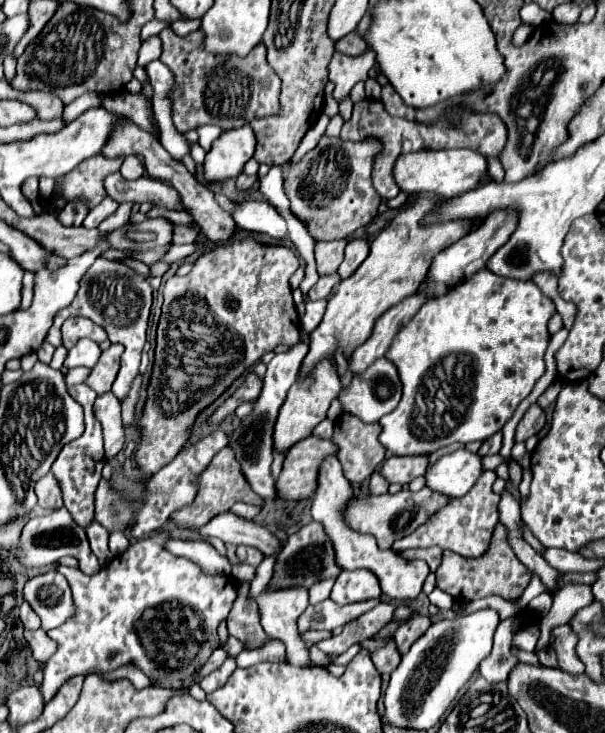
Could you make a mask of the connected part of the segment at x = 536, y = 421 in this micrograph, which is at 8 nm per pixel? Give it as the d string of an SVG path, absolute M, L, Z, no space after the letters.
M538 403L530 405L530 409L524 413L522 421L518 423L516 441L526 441L528 437L536 435L544 425L546 425L546 411Z

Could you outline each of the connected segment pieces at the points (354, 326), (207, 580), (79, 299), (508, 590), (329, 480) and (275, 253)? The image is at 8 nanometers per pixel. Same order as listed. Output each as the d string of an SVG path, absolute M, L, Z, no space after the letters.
M420 197L414 203L406 205L386 229L382 229L372 245L370 245L370 255L366 261L358 267L358 271L350 277L340 281L336 291L332 293L324 319L320 325L310 333L310 351L302 361L300 377L312 375L316 365L324 359L336 361L336 351L342 351L344 357L350 357L368 335L372 335L372 327L388 307L394 307L402 299L408 299L408 295L414 295L424 281L428 267L442 249L450 247L458 239L464 237L468 231L468 221L454 221L454 223L436 223L430 227L420 227L420 219L432 209L436 201L442 201L442 197L436 199L426 199Z
M154 531L150 537L136 539L124 555L116 557L108 569L100 569L96 575L84 575L80 569L58 565L58 571L70 581L78 613L54 631L48 631L48 635L58 643L58 651L44 663L44 681L40 685L44 701L48 701L72 675L108 673L124 665L140 667L154 685L162 687L176 689L196 679L212 651L220 645L216 627L228 617L236 599L234 579L204 575L194 561L172 555L166 549L168 541L170 535L166 531Z
M96 259L94 265L86 271L86 275L80 281L80 291L76 295L76 299L62 311L56 313L54 317L54 325L46 337L48 343L52 343L54 347L58 347L58 333L62 323L68 317L80 315L80 317L90 317L94 323L98 323L100 327L106 329L108 339L112 343L122 343L126 347L124 355L122 355L122 367L120 373L112 385L112 393L124 401L128 397L128 391L134 383L134 379L138 377L138 367L140 367L140 357L142 357L142 349L146 343L146 335L148 335L148 317L150 317L150 307L152 307L152 287L150 283L138 275L136 271L132 271L130 267L118 263L118 261L106 261L106 259Z
M502 523L496 525L492 543L488 551L480 555L480 559L464 559L454 551L444 551L442 565L436 571L436 587L452 595L454 599L478 599L488 595L502 595L506 599L516 599L528 587L530 579L532 579L532 571L524 567L524 563L516 559L516 553L512 551L512 547L508 547L508 535Z
M326 457L322 467L320 467L320 477L318 477L318 489L312 497L312 517L314 521L320 521L328 533L328 537L332 539L332 545L336 549L336 561L342 569L352 571L352 569L370 569L376 573L376 577L380 579L380 587L382 593L390 599L396 601L408 601L408 599L416 599L418 593L422 591L422 583L426 579L426 575L430 573L430 567L426 561L400 561L400 557L388 549L388 551L380 551L380 547L376 547L376 539L372 539L372 535L360 535L360 531L352 531L352 527L348 527L348 523L344 523L344 507L348 507L348 503L354 499L354 491L352 485L348 485L348 479L342 473L340 461L336 457Z
M252 237L228 245L216 245L202 253L186 277L174 275L164 283L164 305L156 337L156 361L148 387L148 401L142 419L136 423L144 439L136 447L136 461L148 475L168 465L186 441L194 417L222 395L236 377L252 367L276 345L292 345L300 337L298 311L288 279L300 267L300 257L292 247L264 245Z

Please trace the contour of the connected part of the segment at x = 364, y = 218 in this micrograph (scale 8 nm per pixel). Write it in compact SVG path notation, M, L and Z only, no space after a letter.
M324 135L298 167L284 169L284 189L290 199L290 209L300 219L314 221L308 229L316 241L344 239L378 215L382 199L372 187L372 163L378 153L380 141L374 137L348 143L340 137Z

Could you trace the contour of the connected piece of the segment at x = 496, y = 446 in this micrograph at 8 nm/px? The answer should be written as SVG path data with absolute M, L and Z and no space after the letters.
M498 431L496 435L492 435L492 437L488 437L484 443L482 443L482 447L480 447L480 455L484 457L484 455L494 455L494 453L498 453L500 451L500 447L502 447L502 433Z

